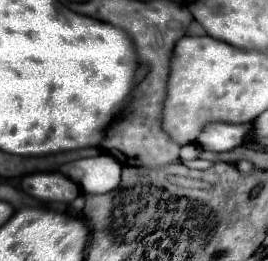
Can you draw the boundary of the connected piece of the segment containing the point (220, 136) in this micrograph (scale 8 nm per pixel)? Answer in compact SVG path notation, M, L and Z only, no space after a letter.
M210 123L202 129L200 137L196 139L202 149L206 151L230 151L244 143L244 135L250 131L250 125L236 125L236 123Z

